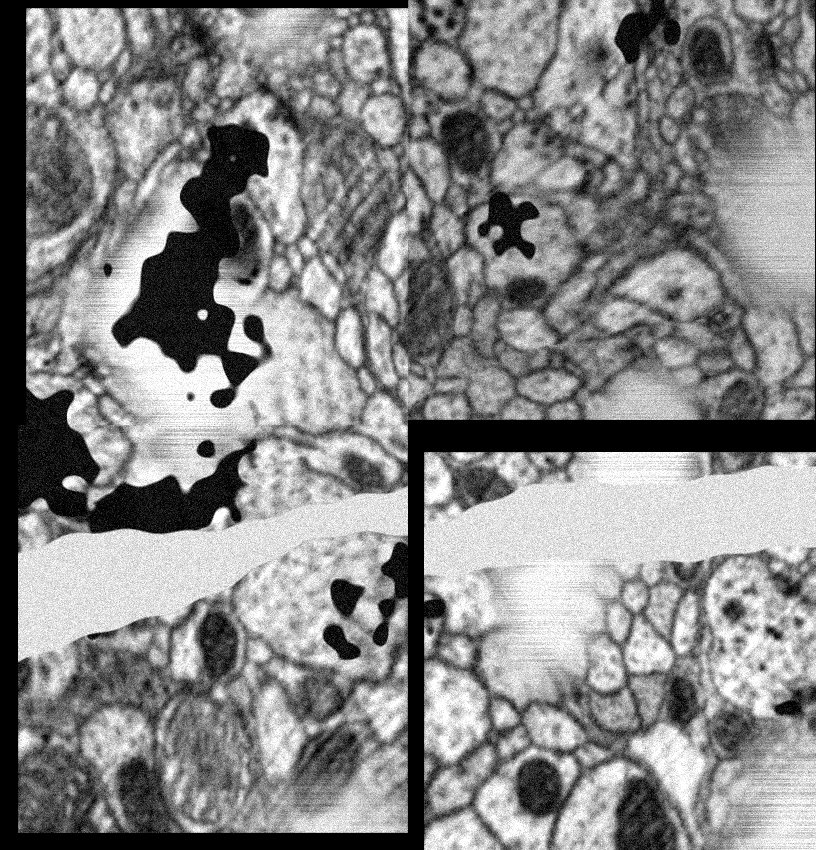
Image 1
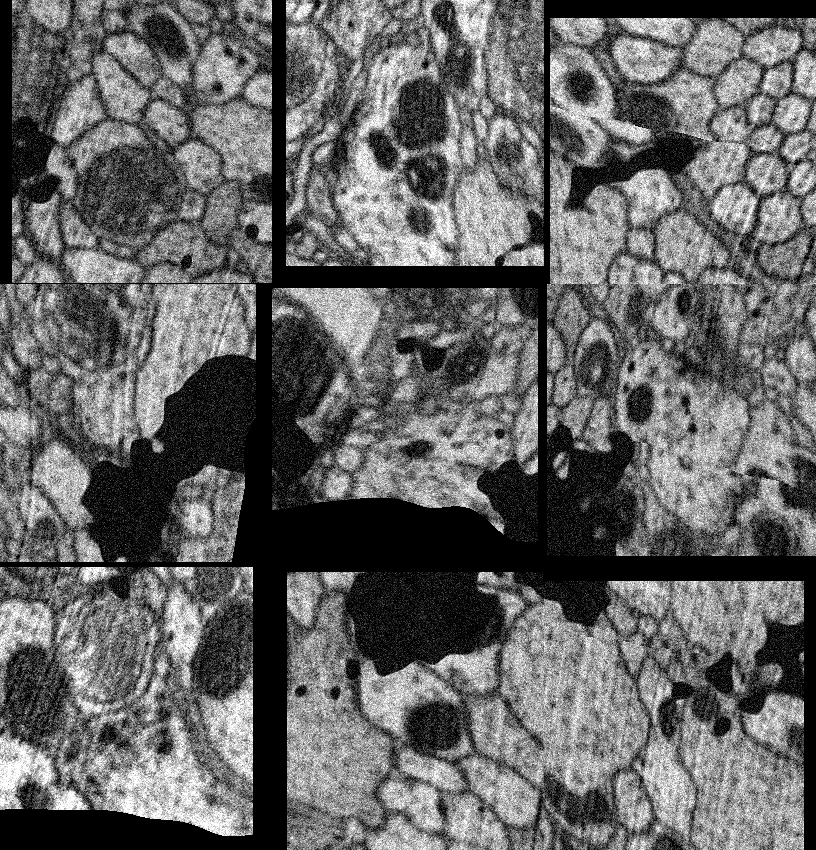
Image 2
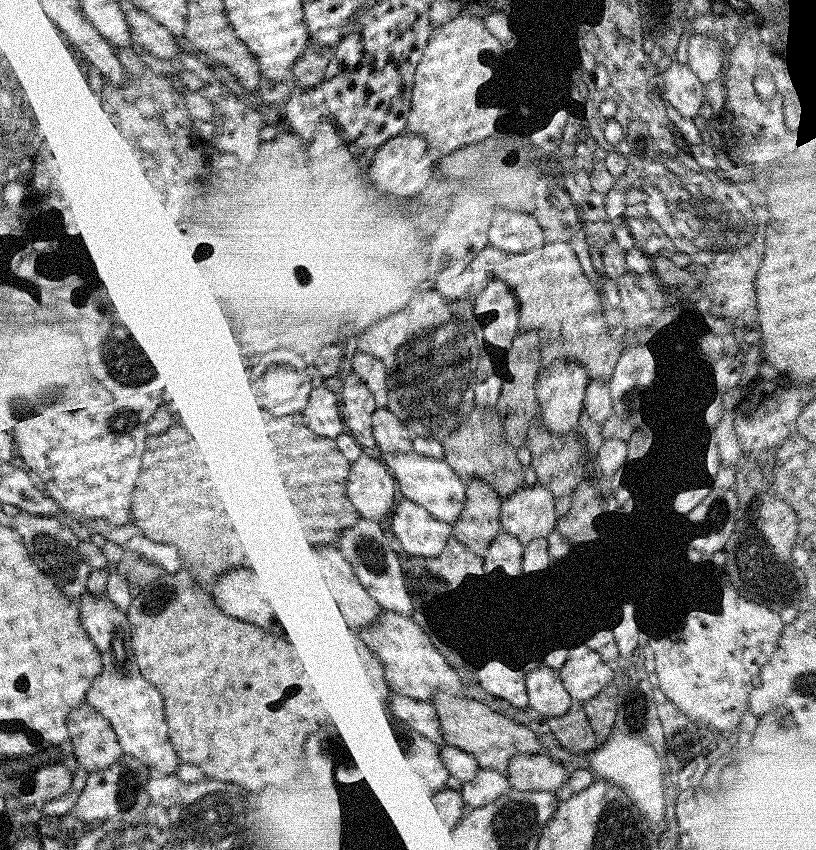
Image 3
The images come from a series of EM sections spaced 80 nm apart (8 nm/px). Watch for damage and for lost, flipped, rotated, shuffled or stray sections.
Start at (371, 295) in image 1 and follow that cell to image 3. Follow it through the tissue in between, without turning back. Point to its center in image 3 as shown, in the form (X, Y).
(375, 373)

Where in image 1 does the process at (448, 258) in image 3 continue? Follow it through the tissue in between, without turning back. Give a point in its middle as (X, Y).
(526, 153)

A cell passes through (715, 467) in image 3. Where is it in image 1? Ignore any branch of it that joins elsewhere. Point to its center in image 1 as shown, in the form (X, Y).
(779, 361)

